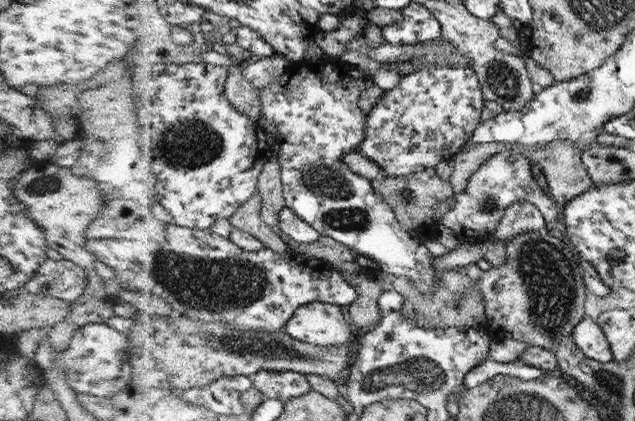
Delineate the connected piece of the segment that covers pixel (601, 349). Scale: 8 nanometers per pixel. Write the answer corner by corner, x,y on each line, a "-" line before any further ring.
586,317
585,320
580,321
573,332
573,337
578,349
586,357
603,364
613,361
613,350
609,345
608,338
601,325
598,325
593,318

